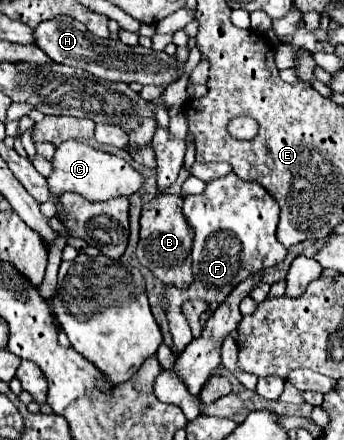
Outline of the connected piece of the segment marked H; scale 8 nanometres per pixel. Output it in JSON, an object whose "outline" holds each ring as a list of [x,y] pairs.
{"outline":[[[55,17],[51,21],[43,21],[39,27],[35,27],[35,41],[39,49],[43,49],[53,61],[69,67],[81,67],[101,79],[125,83],[139,81],[141,85],[169,85],[179,79],[177,57],[169,57],[163,51],[159,53],[153,49],[145,49],[141,45],[129,47],[113,37],[99,39],[91,31],[87,31],[83,23],[71,17]]]}

